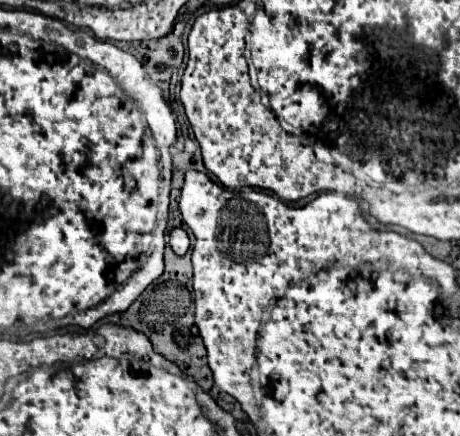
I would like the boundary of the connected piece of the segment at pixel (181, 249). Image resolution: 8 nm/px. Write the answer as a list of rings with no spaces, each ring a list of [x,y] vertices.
[[[174,228],[170,232],[170,248],[174,250],[174,254],[184,256],[188,252],[188,246],[190,246],[190,240],[188,240],[184,228]]]

